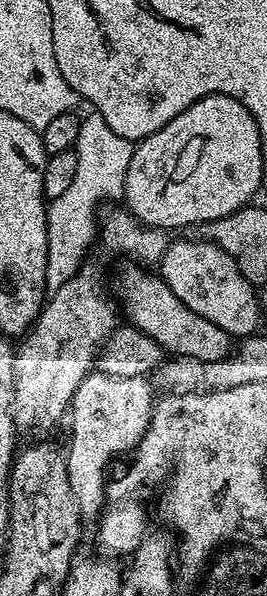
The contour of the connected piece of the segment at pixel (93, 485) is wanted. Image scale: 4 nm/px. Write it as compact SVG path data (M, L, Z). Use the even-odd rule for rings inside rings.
M94 370L92 373L86 375L85 380L81 382L79 385L79 389L75 389L75 393L73 394L73 402L71 404L71 418L68 420L69 423L69 447L67 446L67 454L65 460L67 461L67 477L71 481L71 493L75 493L75 501L81 507L82 516L89 517L89 515L93 515L102 510L106 506L107 503L107 474L105 475L105 470L109 467L109 462L112 459L117 459L120 455L128 456L130 452L132 452L134 447L139 445L139 441L143 437L143 433L147 433L147 429L149 428L149 422L151 421L151 417L153 416L153 404L155 402L155 394L153 395L153 391L155 392L155 387L152 382L146 376L135 376L135 377L115 377L109 376L105 372L101 372L98 370Z

